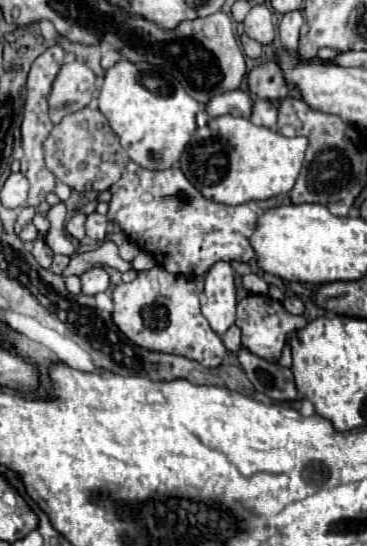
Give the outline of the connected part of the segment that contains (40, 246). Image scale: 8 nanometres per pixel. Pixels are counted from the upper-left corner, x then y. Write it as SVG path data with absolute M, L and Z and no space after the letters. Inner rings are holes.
M38 237L38 239L34 241L34 245L32 245L32 255L34 255L34 259L38 261L38 265L42 265L44 269L48 269L50 263L52 263L52 255L54 255L54 253L48 249L44 237Z

